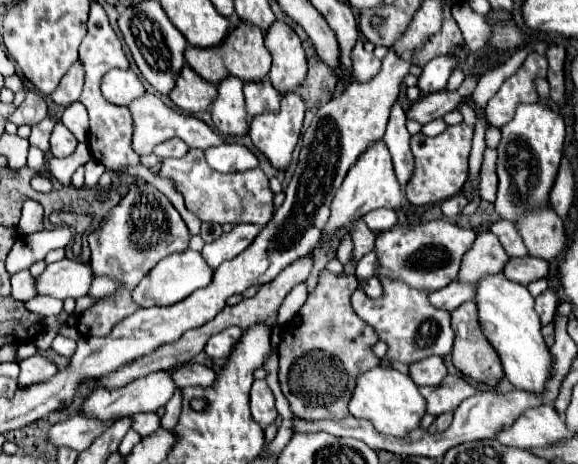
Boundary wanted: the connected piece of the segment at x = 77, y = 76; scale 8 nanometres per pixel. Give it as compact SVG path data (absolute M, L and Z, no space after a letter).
M77 62L59 82L57 90L51 94L51 100L59 106L69 106L73 102L79 100L81 96L81 88L83 88L83 70L81 64Z

